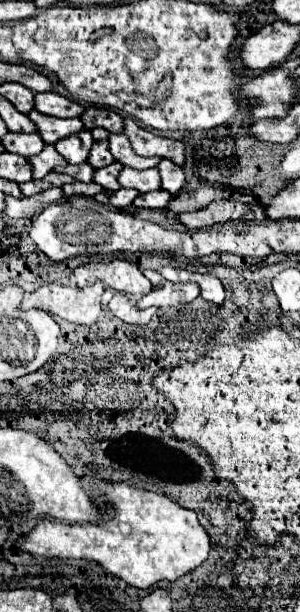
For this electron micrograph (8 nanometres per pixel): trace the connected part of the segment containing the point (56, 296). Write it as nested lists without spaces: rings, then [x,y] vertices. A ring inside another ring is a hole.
[[[94,283],[92,287],[78,289],[68,285],[42,285],[34,293],[26,295],[24,309],[44,309],[52,315],[58,315],[70,323],[92,325],[100,315],[100,295],[104,287],[102,283]]]

